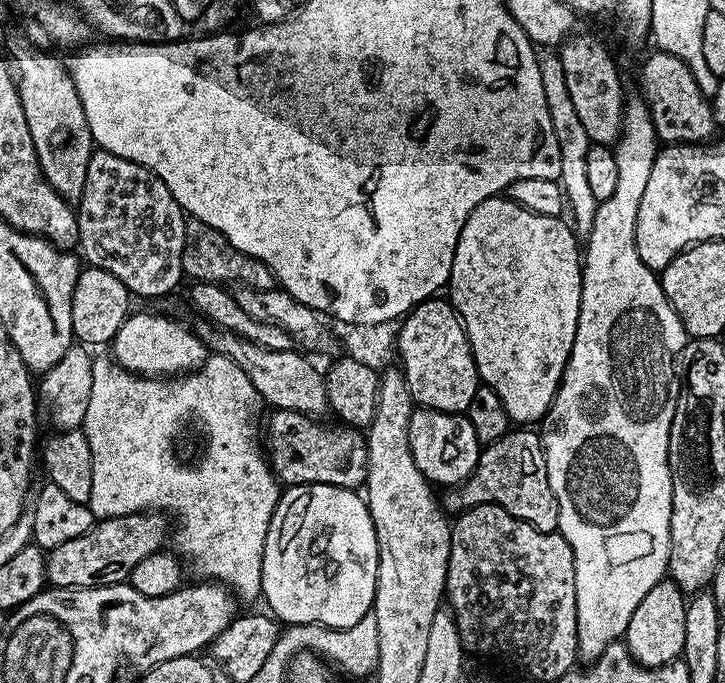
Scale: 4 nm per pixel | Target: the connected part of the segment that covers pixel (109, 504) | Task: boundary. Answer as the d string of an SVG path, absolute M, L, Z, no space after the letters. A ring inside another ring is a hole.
M209 355L197 371L179 378L138 376L121 368L115 359L107 359L93 359L94 386L90 386L90 406L86 406L82 425L84 437L90 442L94 466L94 486L90 486L87 503L93 517L109 520L149 510L176 515L180 525L174 528L175 551L184 558L192 556L192 568L200 575L197 577L227 586L241 601L259 601L262 554L282 485L268 467L262 455L258 428L256 432L252 425L251 383L232 359L222 355ZM191 416L204 423L204 432L208 435L204 457L193 468L176 457L176 435L187 426Z

